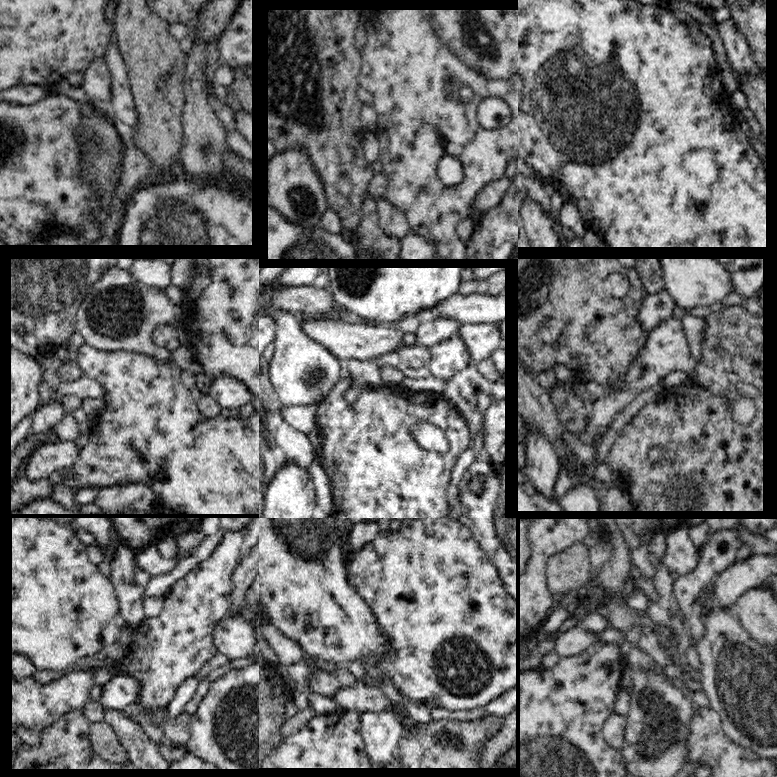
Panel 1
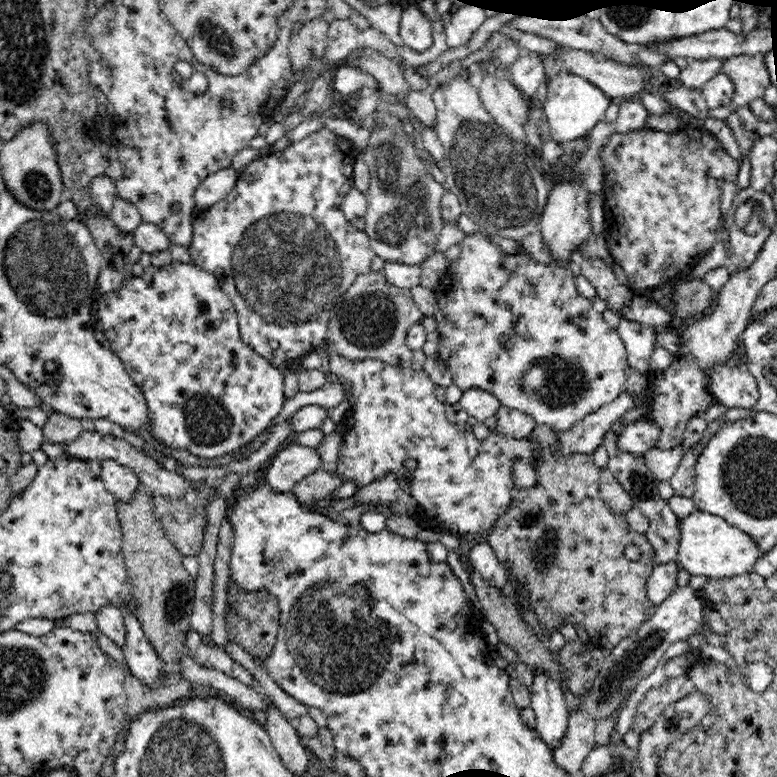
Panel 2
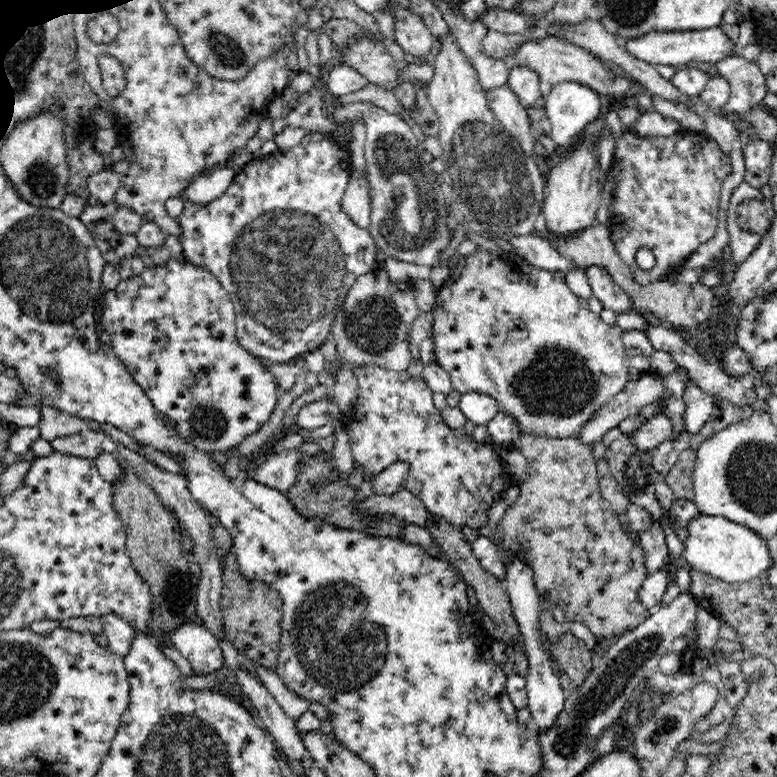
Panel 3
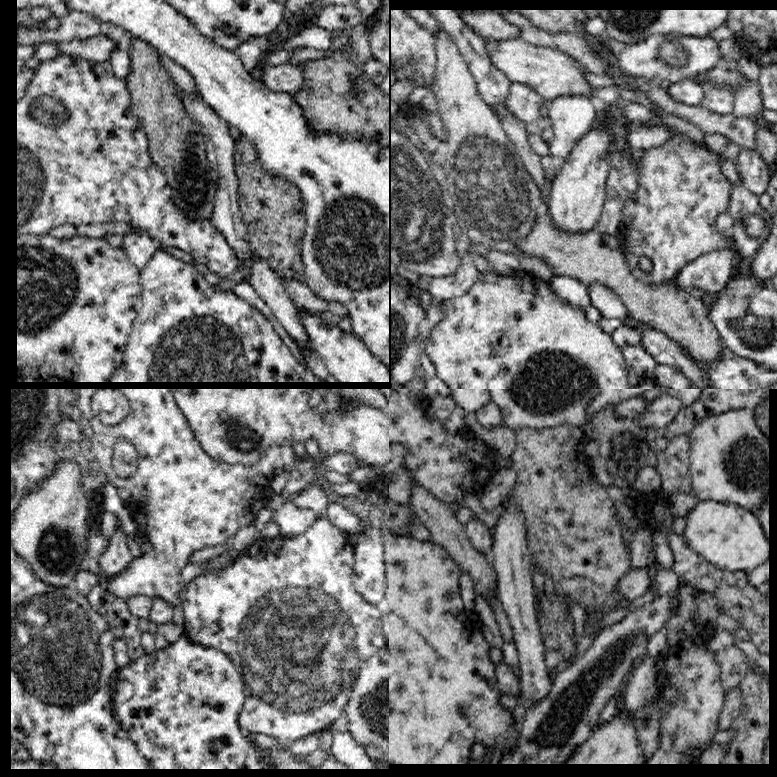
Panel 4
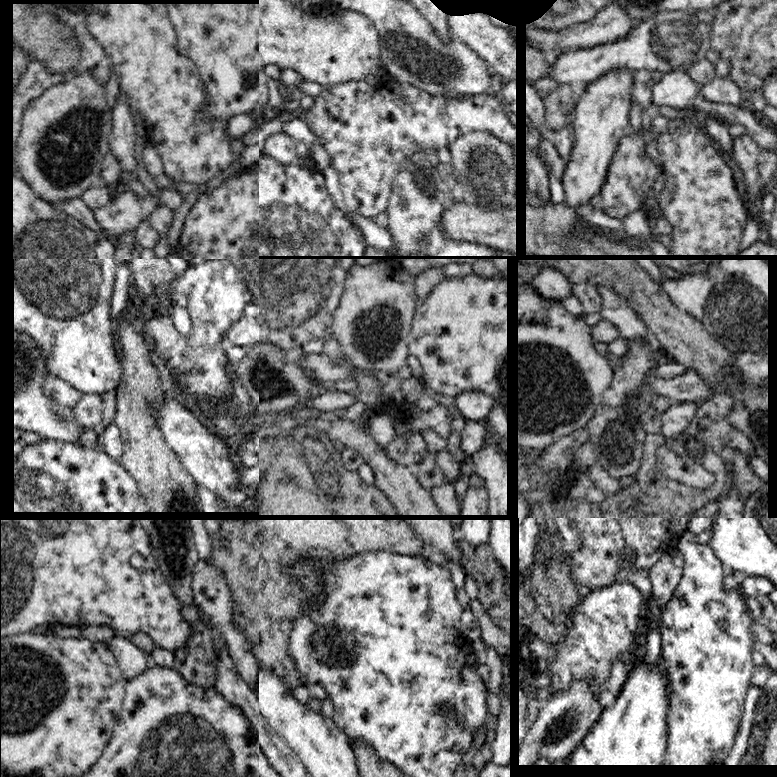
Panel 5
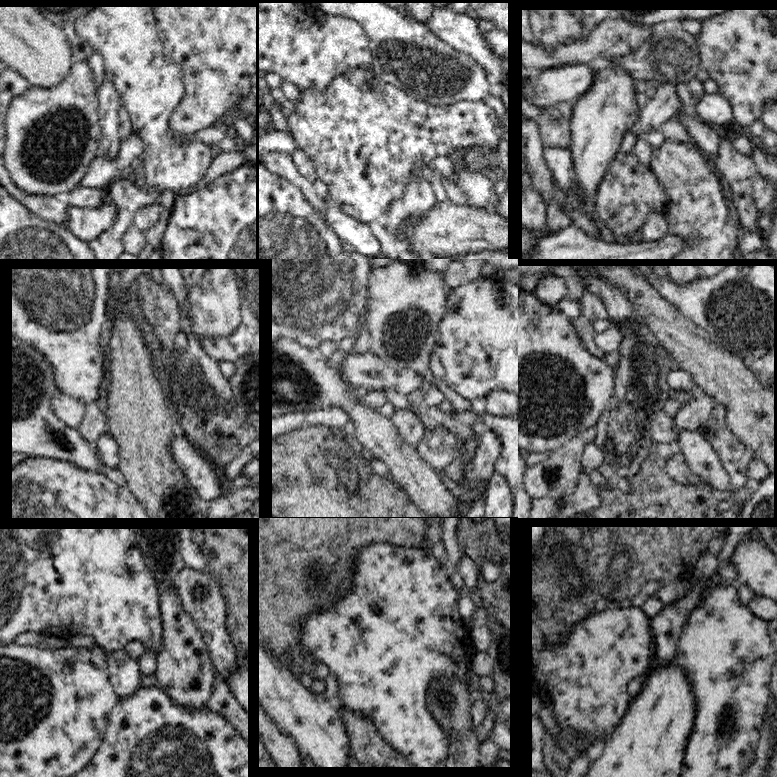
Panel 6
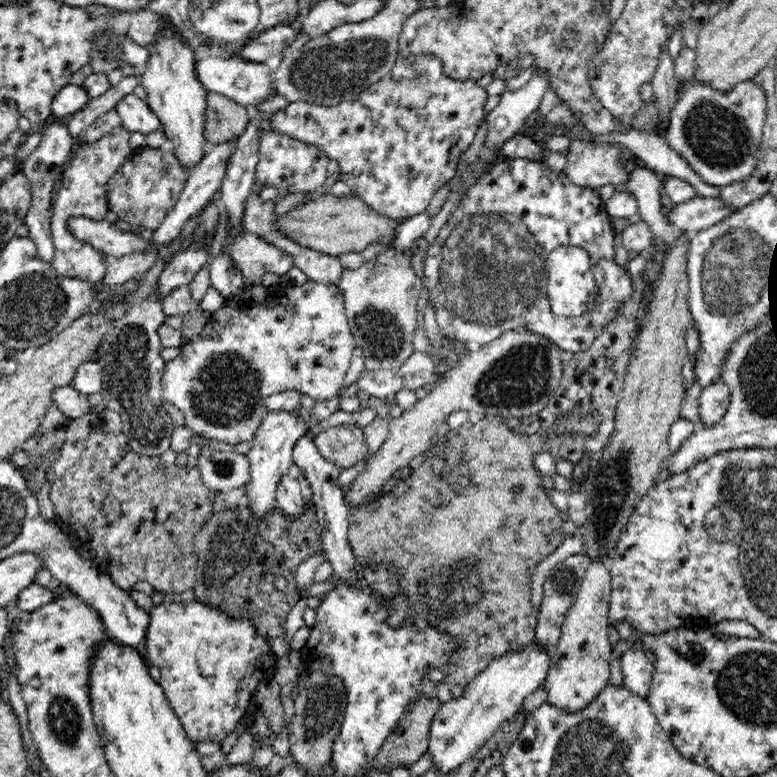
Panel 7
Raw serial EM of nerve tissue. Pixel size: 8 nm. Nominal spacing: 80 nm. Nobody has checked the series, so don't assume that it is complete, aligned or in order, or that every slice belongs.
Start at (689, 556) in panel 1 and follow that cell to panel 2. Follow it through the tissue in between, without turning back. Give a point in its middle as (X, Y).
(416, 31)

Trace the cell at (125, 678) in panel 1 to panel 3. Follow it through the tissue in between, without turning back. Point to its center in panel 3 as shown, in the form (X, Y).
(658, 429)

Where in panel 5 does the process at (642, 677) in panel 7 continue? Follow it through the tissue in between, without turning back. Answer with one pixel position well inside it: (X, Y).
(132, 660)

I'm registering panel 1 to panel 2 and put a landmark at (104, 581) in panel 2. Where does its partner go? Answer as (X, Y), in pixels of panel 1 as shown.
(97, 48)

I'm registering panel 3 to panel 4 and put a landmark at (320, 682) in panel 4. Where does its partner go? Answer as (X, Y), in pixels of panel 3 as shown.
(310, 302)

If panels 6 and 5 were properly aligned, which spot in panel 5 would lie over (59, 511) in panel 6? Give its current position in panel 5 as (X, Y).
(61, 494)

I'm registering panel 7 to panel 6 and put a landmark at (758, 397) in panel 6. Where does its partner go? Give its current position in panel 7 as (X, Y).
(14, 390)

